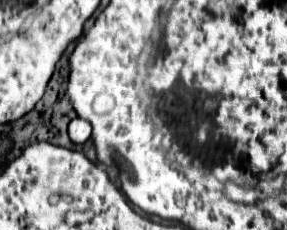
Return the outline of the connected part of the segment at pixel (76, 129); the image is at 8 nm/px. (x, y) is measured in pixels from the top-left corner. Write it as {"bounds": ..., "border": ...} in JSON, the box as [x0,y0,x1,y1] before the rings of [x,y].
{"bounds":[68,117,92,145],"border":[[[76,117],[76,119],[72,119],[70,125],[68,125],[68,135],[70,135],[72,143],[76,143],[76,145],[86,143],[86,141],[90,139],[90,133],[92,133],[90,123],[84,121],[84,119],[78,119],[78,117]]]}

